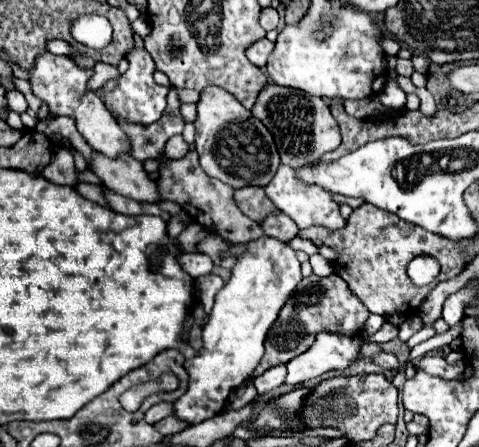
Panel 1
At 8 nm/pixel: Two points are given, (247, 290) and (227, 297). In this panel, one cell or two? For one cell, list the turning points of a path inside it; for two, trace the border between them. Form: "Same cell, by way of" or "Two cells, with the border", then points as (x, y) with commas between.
Same cell, by way of (237, 291)

